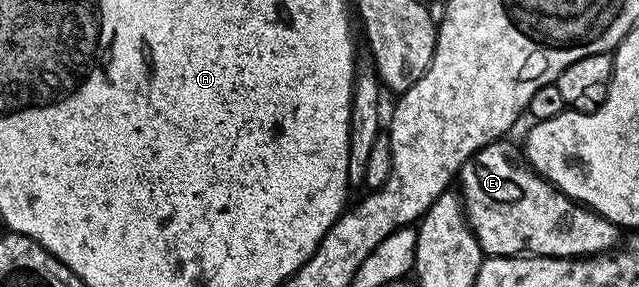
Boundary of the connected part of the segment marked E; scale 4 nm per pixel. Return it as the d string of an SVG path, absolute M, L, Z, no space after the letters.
M508 142L491 143L478 154L471 155L458 176L458 194L464 204L464 216L485 256L523 253L579 259L611 252L619 244L616 242L622 235L621 228L585 204L574 202L542 178L528 164L521 148Z

